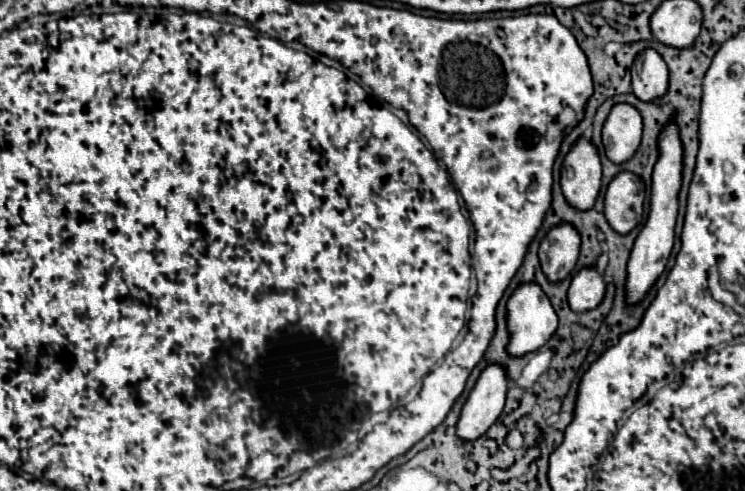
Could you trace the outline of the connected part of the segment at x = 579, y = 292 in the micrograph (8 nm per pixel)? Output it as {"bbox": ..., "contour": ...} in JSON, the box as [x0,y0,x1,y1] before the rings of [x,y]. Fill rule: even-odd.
{"bbox":[568,268,606,312],"contour":[[[582,268],[572,276],[572,284],[568,288],[568,304],[574,312],[588,312],[596,308],[606,292],[606,284],[602,276],[594,268]]]}

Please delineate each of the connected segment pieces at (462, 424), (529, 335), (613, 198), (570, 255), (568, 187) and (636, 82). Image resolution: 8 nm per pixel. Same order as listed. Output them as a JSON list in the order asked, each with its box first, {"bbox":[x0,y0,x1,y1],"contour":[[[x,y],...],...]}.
[{"bbox":[456,364,508,442],"contour":[[[498,364],[486,366],[460,412],[456,436],[466,442],[484,436],[502,414],[506,392],[508,392],[508,378],[504,368]]]},{"bbox":[506,282,558,358],"contour":[[[530,282],[530,284],[518,286],[516,292],[510,296],[508,306],[506,306],[506,324],[508,324],[508,334],[510,334],[506,352],[514,358],[520,358],[528,352],[542,348],[550,340],[550,336],[556,332],[558,318],[556,318],[554,308],[550,306],[550,300],[542,292],[542,288]]]},{"bbox":[606,172,644,234],"contour":[[[620,172],[606,190],[606,208],[608,224],[618,234],[628,234],[634,230],[644,216],[644,184],[632,172]]]},{"bbox":[538,224,580,282],"contour":[[[572,224],[552,228],[540,244],[538,258],[542,272],[550,282],[568,278],[576,266],[580,250],[580,236]]]},{"bbox":[562,138,602,210],"contour":[[[580,138],[570,154],[564,158],[562,166],[562,192],[572,208],[590,210],[600,192],[602,166],[596,152],[596,146]]]},{"bbox":[632,50,668,100],"contour":[[[644,50],[632,64],[632,92],[638,100],[660,100],[668,90],[668,68],[656,50]]]}]

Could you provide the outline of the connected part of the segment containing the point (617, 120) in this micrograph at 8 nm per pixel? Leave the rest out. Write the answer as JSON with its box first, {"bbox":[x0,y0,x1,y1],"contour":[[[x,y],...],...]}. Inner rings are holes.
{"bbox":[602,104,642,164],"contour":[[[616,104],[602,128],[602,144],[610,162],[622,164],[640,146],[642,116],[630,104]]]}

